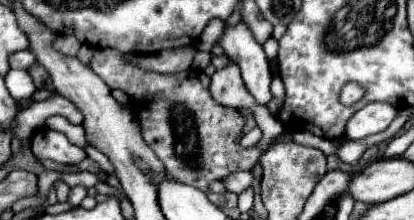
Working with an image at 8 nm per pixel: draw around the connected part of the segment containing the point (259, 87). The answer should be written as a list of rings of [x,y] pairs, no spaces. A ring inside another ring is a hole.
[[[244,23],[226,27],[220,37],[220,45],[224,53],[230,59],[234,59],[242,69],[242,81],[248,93],[256,99],[256,103],[268,105],[268,101],[272,99],[272,91],[270,91],[272,73],[268,59],[262,51],[262,45],[256,43],[250,29]]]

